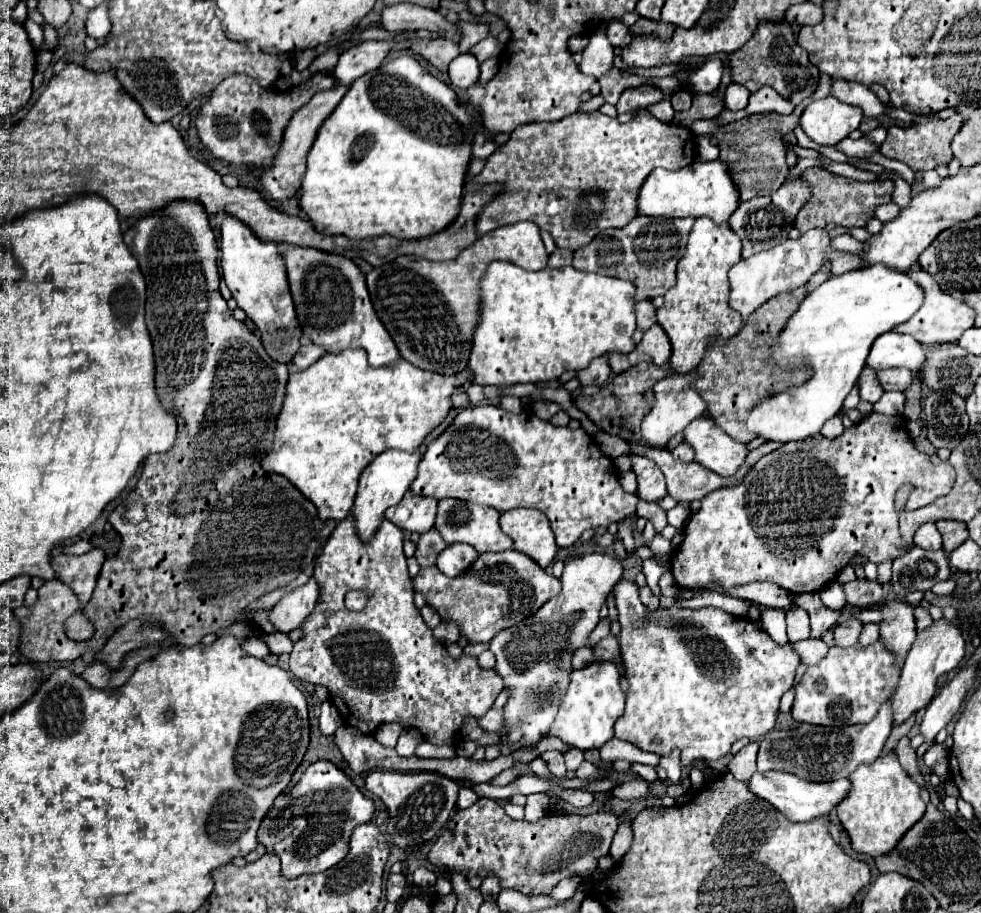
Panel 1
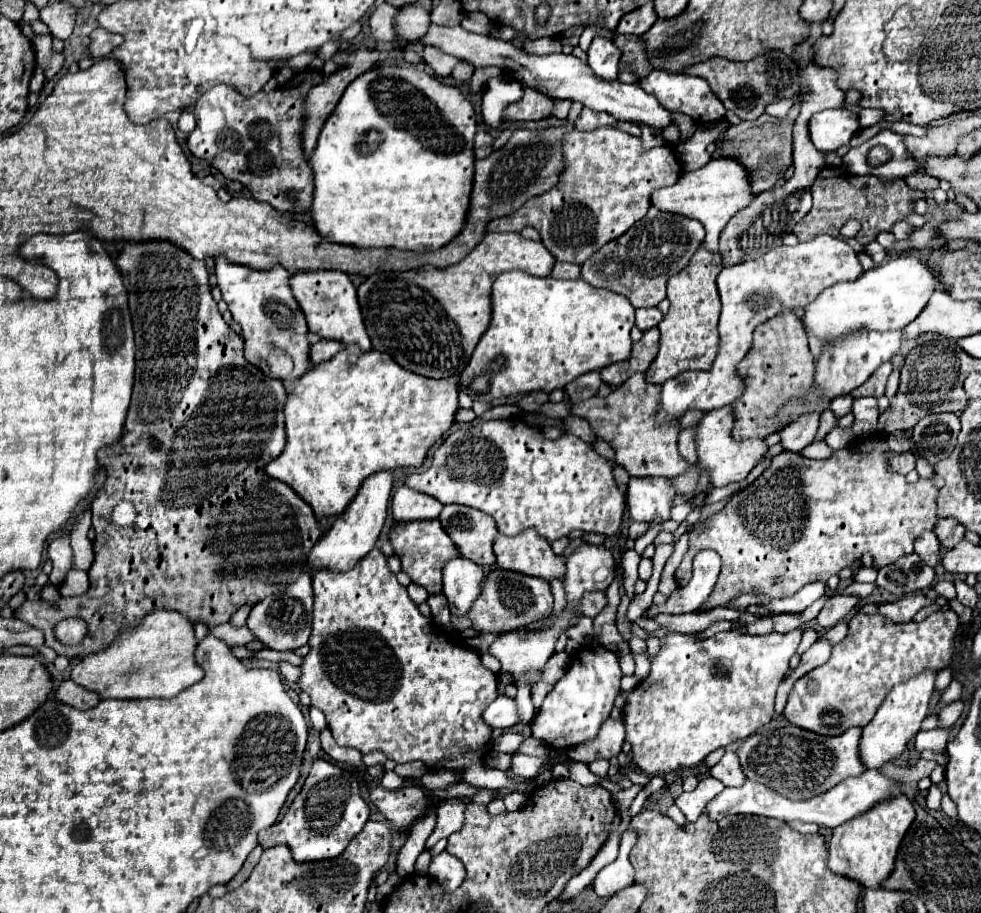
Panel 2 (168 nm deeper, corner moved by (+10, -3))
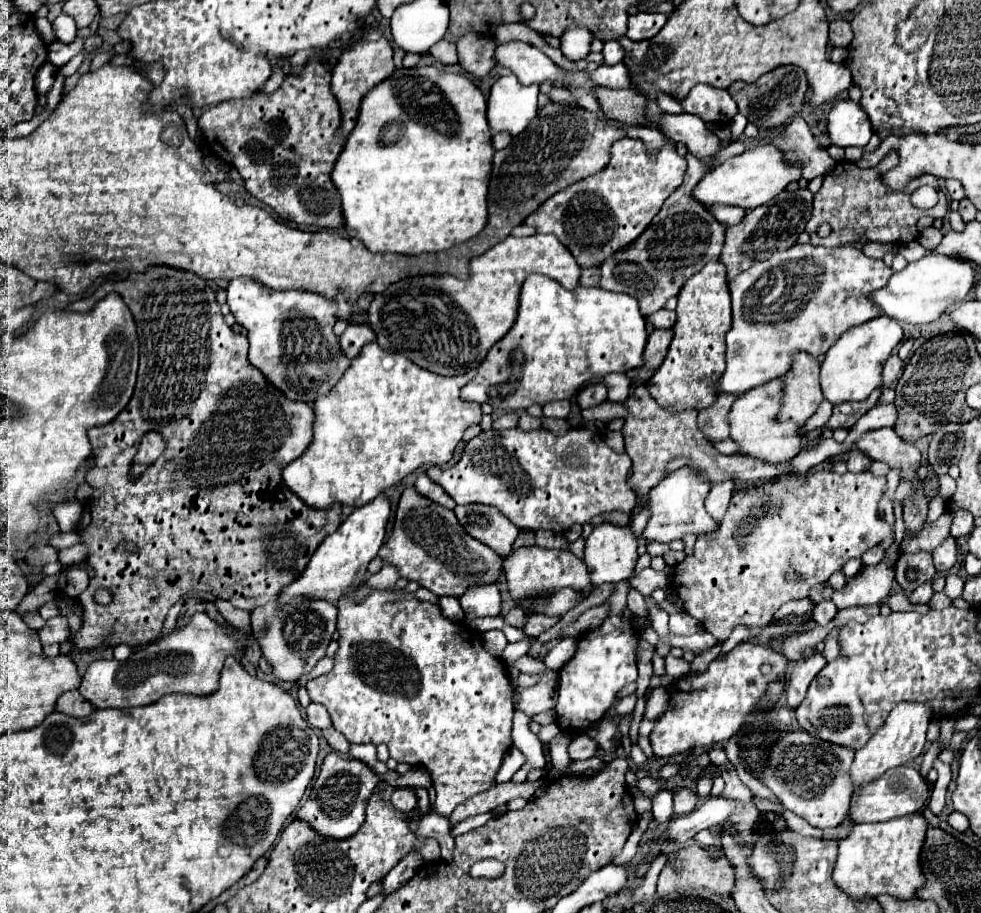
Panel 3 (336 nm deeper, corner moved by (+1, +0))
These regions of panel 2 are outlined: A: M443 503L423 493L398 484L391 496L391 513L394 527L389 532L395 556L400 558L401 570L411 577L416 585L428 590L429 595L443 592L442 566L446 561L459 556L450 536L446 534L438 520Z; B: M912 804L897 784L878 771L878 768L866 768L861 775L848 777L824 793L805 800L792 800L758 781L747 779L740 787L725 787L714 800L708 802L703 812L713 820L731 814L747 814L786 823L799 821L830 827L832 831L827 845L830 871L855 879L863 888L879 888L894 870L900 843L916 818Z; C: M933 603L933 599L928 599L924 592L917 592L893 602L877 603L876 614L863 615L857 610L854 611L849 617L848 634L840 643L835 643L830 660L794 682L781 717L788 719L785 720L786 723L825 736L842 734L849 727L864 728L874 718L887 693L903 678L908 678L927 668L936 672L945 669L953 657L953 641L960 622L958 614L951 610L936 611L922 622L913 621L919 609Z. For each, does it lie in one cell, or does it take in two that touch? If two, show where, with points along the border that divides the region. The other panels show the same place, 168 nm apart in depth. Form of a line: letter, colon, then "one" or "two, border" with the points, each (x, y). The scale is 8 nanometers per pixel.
A: two, border (437, 519), (412, 520), (395, 524)
B: two, border (901, 793), (893, 794), (880, 800), (863, 812), (832, 828)
C: two, border (876, 614), (894, 623), (905, 623), (912, 620)

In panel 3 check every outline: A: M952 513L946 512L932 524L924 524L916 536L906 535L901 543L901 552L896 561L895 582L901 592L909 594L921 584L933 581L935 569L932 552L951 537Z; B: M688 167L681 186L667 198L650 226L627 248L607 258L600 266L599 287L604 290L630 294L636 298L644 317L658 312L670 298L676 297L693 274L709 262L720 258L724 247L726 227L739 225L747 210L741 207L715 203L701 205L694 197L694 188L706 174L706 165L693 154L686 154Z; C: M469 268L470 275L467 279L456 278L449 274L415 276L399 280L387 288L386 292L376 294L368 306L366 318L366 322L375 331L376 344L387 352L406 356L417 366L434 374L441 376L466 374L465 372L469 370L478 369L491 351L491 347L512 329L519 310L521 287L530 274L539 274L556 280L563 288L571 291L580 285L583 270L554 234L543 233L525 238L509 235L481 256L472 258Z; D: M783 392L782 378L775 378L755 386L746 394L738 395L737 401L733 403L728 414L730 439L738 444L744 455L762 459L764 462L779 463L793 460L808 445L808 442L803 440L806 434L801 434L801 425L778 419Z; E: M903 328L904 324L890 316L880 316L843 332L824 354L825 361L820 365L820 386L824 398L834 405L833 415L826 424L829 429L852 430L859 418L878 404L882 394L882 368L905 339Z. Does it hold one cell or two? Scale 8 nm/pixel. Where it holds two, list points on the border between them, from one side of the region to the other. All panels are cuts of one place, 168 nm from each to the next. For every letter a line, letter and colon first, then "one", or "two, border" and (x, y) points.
A: two, border (902, 551), (913, 552), (922, 549), (928, 550), (931, 553)
B: two, border (704, 205), (704, 209), (725, 227)
C: one
D: one
E: two, border (881, 389), (877, 387), (863, 399), (833, 404)

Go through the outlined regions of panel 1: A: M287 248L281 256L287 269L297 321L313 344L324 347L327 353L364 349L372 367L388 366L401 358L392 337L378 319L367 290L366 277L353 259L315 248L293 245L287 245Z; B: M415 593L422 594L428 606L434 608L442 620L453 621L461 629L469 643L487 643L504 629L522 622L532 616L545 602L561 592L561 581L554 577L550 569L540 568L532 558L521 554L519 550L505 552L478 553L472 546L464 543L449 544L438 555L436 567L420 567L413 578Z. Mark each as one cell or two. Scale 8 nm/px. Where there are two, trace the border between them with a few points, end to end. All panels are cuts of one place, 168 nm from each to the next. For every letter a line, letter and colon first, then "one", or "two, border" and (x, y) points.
A: one
B: two, border (479, 553), (467, 569), (457, 577), (449, 577), (436, 567)

